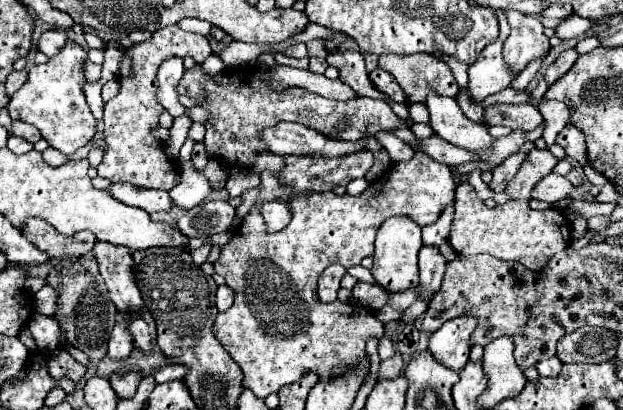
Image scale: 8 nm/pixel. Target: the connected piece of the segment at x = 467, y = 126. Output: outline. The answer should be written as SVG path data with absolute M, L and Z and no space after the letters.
M430 94L426 106L430 112L430 126L446 142L478 156L492 148L494 138L488 134L488 128L468 120L454 98Z

